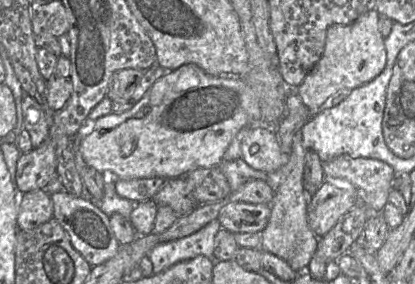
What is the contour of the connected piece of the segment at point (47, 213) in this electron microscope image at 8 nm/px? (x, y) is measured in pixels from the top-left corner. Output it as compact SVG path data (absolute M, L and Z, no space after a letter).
M43 189L25 193L17 215L19 230L33 230L53 218L54 205L50 194Z

